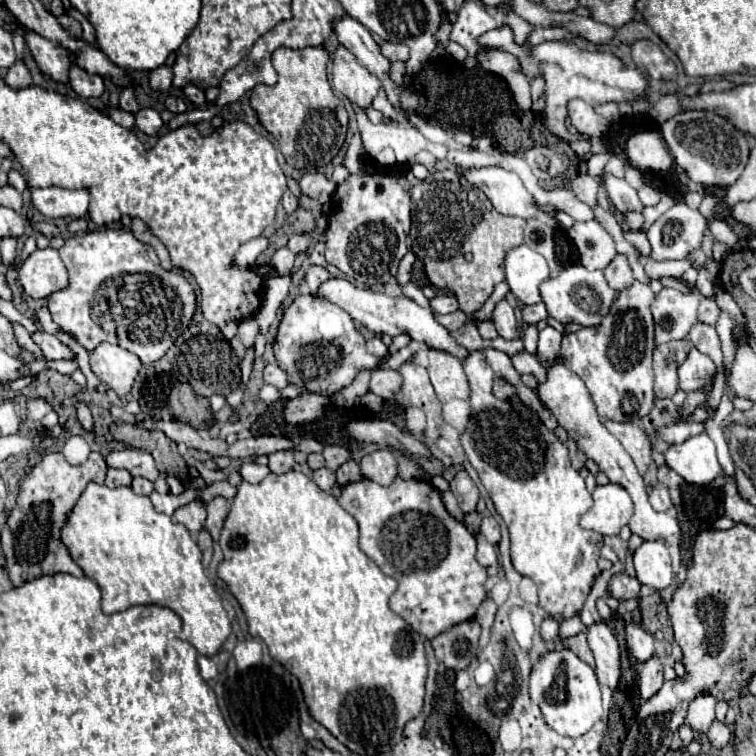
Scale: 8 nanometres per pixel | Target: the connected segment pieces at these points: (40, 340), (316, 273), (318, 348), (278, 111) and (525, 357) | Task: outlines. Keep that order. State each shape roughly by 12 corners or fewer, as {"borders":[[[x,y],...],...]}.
{"borders":[[[40,330],[32,338],[46,360],[74,360],[76,354],[56,336]],[[322,266],[306,268],[306,284],[312,290],[330,278]],[[306,294],[274,340],[290,384],[332,396],[364,368],[397,370],[424,343],[372,356],[352,318]],[[322,46],[272,54],[278,82],[250,104],[286,164],[318,170],[348,112]],[[528,352],[516,354],[512,364],[520,374],[532,374],[542,384],[546,368]]]}

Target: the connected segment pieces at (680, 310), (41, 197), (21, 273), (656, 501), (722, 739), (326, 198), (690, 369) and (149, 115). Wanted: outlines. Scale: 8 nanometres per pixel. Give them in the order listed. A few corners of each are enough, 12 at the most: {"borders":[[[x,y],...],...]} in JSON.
{"borders":[[[662,288],[652,302],[656,344],[686,338],[700,292]],[[32,188],[32,204],[48,218],[82,218],[86,188]],[[36,248],[18,268],[32,298],[68,286],[54,248]],[[662,484],[650,492],[650,504],[658,512],[670,510],[668,488]],[[714,720],[706,736],[714,748],[724,748],[732,734],[724,722]],[[304,174],[300,190],[328,204],[336,184],[324,174]],[[692,348],[680,366],[680,388],[700,390],[716,374],[710,356]],[[154,108],[136,112],[136,126],[144,134],[156,134],[162,118]]]}

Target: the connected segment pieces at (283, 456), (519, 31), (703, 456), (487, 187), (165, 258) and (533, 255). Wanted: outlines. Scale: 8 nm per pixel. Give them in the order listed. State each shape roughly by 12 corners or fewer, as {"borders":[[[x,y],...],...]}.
{"borders":[[[290,450],[268,456],[274,474],[290,472],[294,456]],[[506,12],[506,24],[512,26],[516,42],[526,42],[532,24]],[[706,432],[670,446],[666,464],[690,484],[724,472]],[[466,170],[500,214],[526,220],[538,204],[514,172]],[[140,218],[132,220],[132,234],[156,250],[162,266],[172,268],[166,246]],[[526,244],[506,256],[506,280],[522,304],[538,304],[548,262]]]}

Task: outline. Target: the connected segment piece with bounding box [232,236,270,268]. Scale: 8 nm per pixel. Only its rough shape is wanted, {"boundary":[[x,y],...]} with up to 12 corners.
{"boundary":[[258,236],[242,244],[234,266],[254,268],[256,258],[270,246],[270,238]]}

